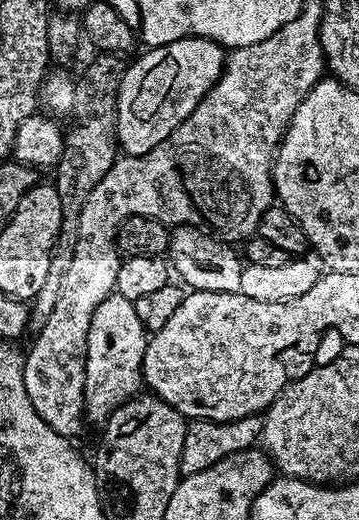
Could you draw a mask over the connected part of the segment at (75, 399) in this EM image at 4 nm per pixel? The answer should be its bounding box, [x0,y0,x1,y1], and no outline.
[23,18,325,440]

